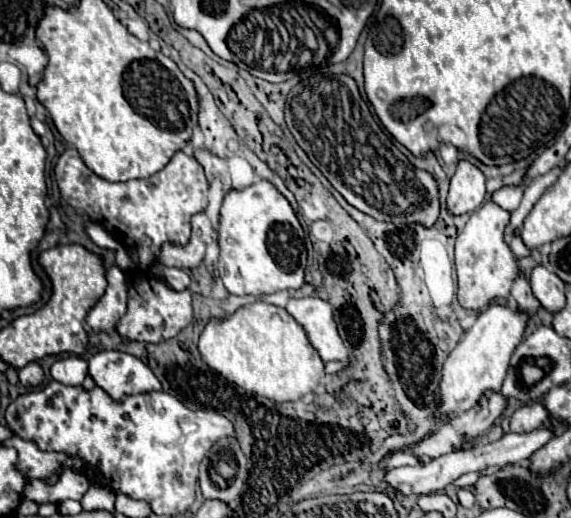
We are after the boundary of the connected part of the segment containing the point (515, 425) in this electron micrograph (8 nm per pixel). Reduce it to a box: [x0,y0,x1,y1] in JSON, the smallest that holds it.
[511,401,549,433]

